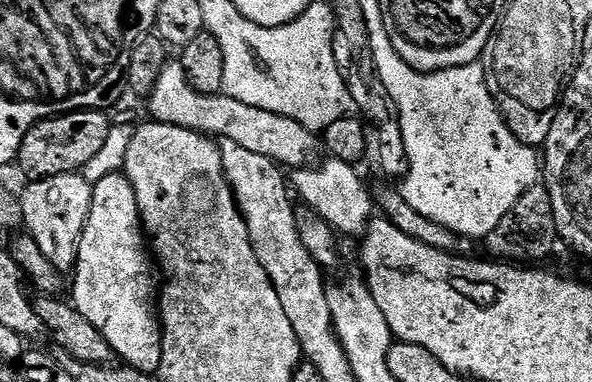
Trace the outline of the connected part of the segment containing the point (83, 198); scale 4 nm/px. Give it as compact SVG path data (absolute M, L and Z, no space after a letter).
M70 172L44 180L31 180L28 185L28 188L21 192L22 227L26 235L31 236L37 246L41 246L41 254L49 258L49 262L59 273L70 273L74 269L75 259L79 257L81 234L89 218L92 181L87 181L83 174Z

